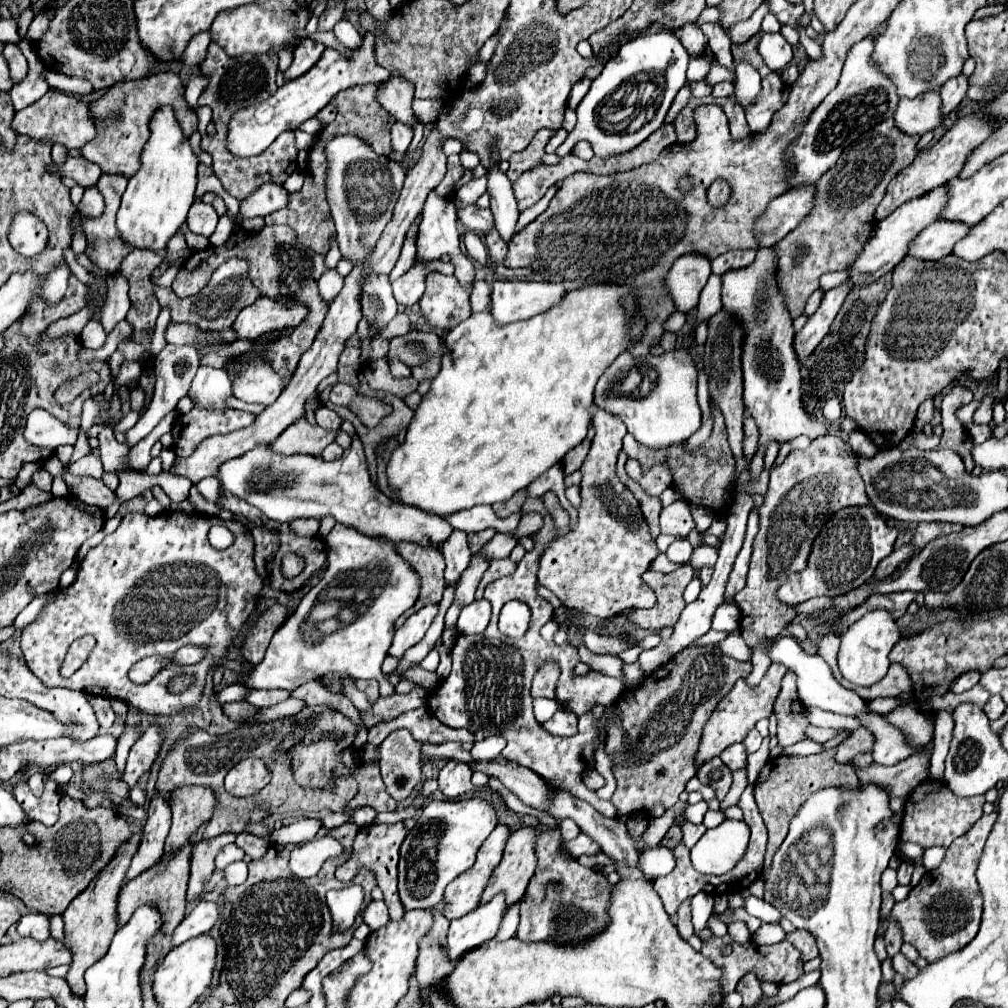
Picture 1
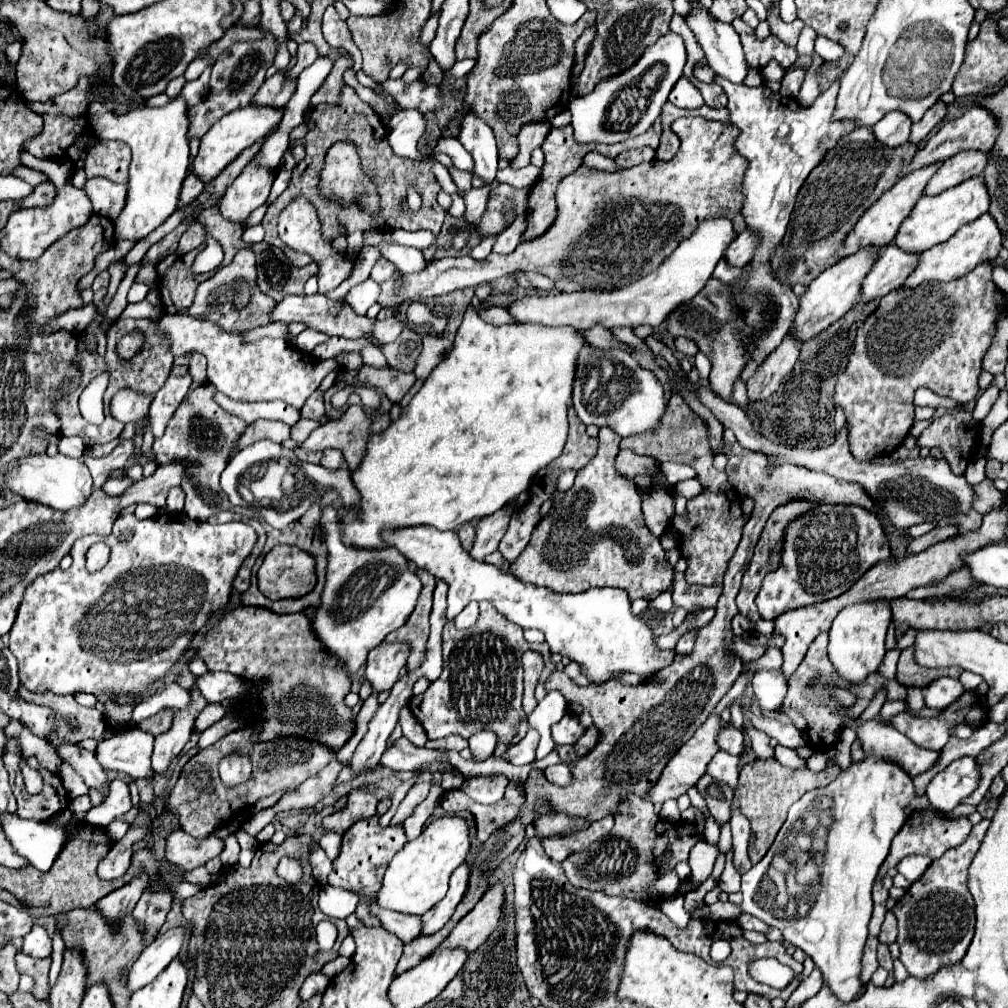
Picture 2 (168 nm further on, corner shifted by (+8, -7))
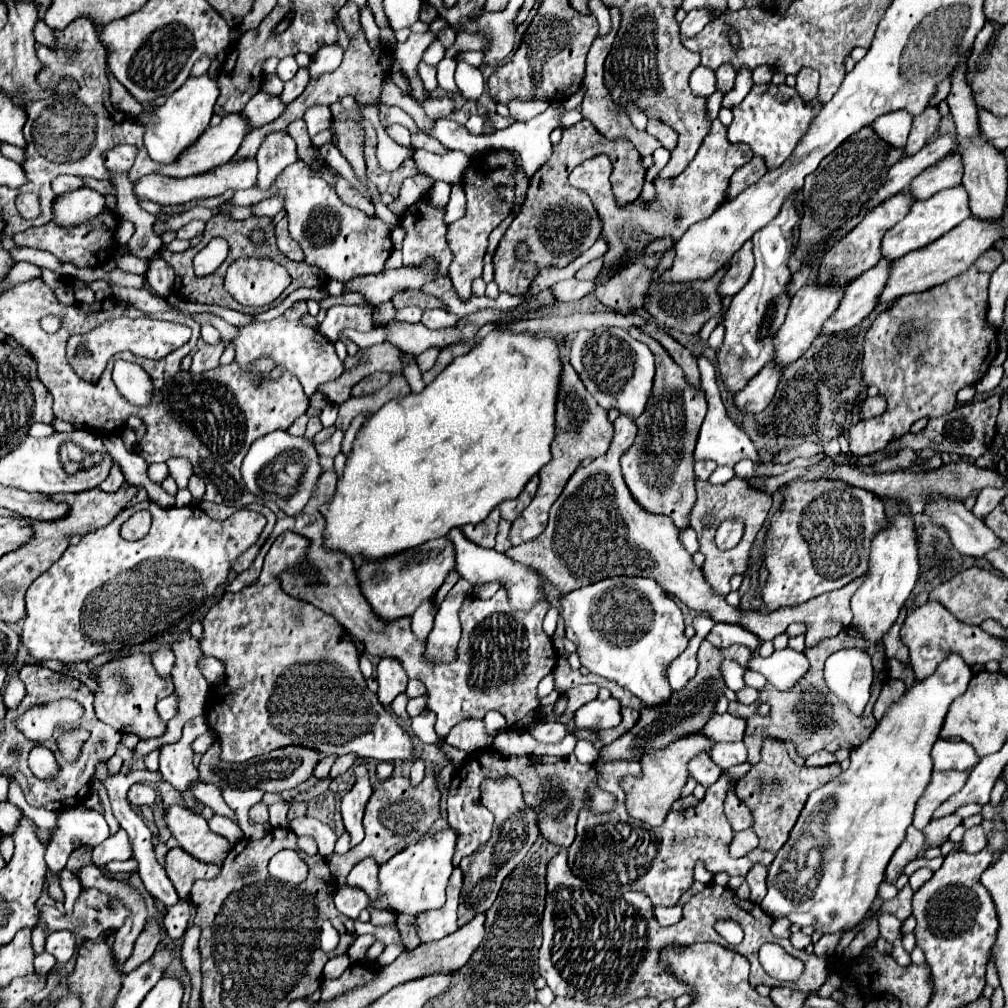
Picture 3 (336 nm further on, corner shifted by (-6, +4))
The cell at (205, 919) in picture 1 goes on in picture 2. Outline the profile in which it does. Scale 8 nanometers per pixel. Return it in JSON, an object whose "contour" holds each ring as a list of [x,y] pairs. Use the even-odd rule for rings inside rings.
{"contour":[[[170,928],[168,932],[160,934],[154,944],[146,946],[128,974],[126,982],[128,992],[134,994],[136,990],[150,984],[176,958],[180,948],[184,946],[184,940],[186,940],[186,930]]]}

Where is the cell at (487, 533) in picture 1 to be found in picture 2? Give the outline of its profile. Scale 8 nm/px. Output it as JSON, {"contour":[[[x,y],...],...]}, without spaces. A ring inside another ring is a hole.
{"contour":[[[464,524],[462,528],[458,528],[458,530],[456,530],[456,534],[458,534],[458,538],[460,538],[462,548],[464,548],[464,550],[470,550],[470,548],[472,548],[472,544],[474,544],[474,536],[476,536],[474,526],[472,526],[472,524]]]}

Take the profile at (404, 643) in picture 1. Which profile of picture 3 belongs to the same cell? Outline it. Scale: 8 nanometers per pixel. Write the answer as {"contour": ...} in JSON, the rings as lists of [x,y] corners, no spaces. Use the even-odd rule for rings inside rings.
{"contour":[[[382,657],[378,667],[376,667],[376,679],[378,679],[378,699],[382,705],[390,705],[394,701],[394,697],[402,691],[406,691],[408,685],[408,675],[402,667],[400,661],[396,661],[394,657]]]}

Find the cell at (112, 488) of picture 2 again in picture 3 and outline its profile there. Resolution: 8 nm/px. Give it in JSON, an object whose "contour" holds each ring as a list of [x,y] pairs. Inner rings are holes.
{"contour":[[[156,463],[156,465],[150,465],[148,467],[148,477],[154,481],[154,483],[162,483],[162,479],[168,475],[168,467],[166,463]]]}

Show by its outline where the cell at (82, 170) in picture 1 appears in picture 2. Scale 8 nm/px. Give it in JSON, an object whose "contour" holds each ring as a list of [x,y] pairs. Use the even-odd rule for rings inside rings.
{"contour":[[[94,178],[86,182],[86,194],[92,200],[96,214],[102,214],[110,220],[118,218],[122,208],[126,206],[126,184],[108,182],[106,178]]]}

